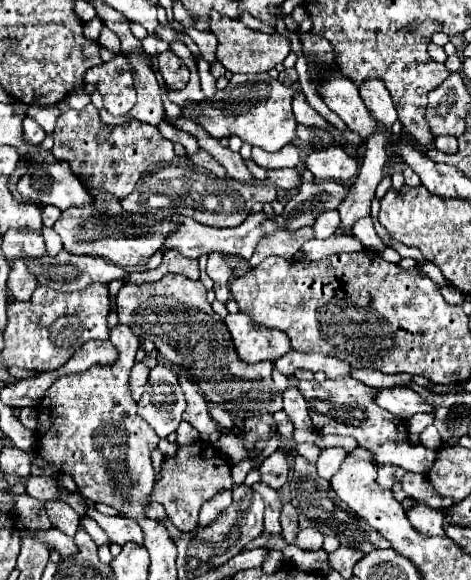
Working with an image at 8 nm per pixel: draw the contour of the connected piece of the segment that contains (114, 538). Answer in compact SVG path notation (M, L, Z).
M88 508L88 516L94 518L104 528L110 542L114 542L114 544L122 546L130 540L138 542L138 544L144 542L144 534L142 534L140 526L134 520L126 518L126 516L104 516L96 508Z

